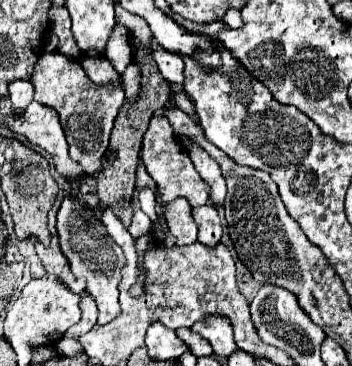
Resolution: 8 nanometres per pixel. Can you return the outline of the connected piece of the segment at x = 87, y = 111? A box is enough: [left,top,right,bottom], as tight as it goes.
[30,52,124,176]

